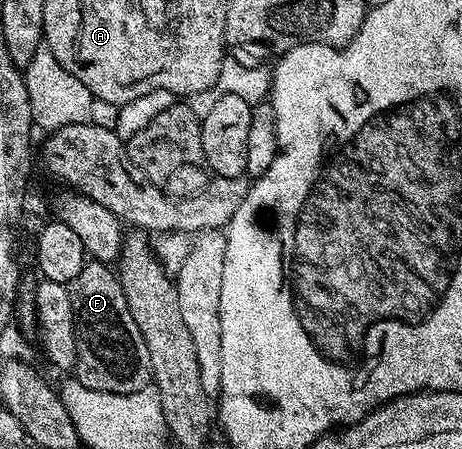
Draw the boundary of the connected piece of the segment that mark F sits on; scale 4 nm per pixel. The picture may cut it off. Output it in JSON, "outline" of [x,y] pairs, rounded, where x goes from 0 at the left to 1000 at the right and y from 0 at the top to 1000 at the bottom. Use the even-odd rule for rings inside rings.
{"outline":[[[188,584],[177,590],[177,606],[152,624],[147,639],[156,673],[160,751],[165,753],[165,806],[156,822],[158,844],[175,851],[190,869],[216,869],[271,882],[318,862],[329,846],[320,771],[312,771],[303,726],[294,726],[294,717],[286,717],[286,699],[277,690],[277,673],[268,664],[264,635],[255,630],[253,612],[232,590]]]}

